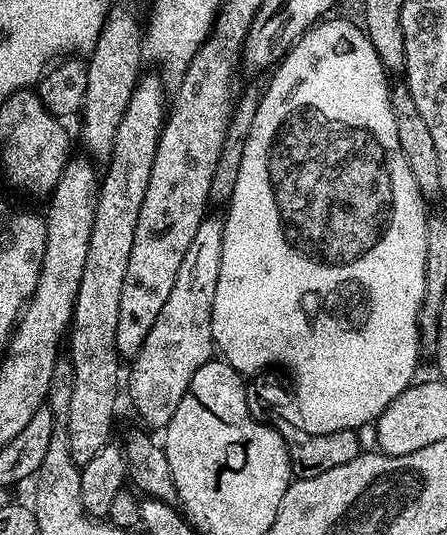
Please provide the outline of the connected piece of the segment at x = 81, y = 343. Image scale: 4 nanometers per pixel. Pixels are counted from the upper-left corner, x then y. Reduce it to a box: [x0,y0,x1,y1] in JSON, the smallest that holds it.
[68,73,168,468]

